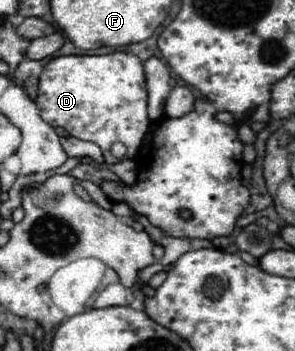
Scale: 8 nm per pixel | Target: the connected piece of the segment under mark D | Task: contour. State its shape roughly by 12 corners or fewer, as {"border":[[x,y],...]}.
{"border":[[129,52],[57,56],[39,76],[41,118],[135,158],[151,126]]}

